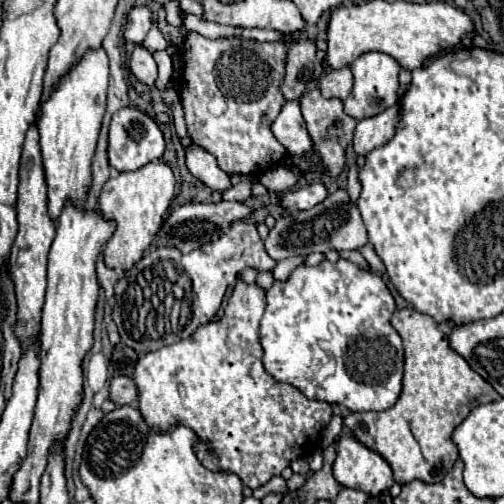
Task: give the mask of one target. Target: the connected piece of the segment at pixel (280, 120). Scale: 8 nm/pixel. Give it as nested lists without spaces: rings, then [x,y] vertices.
[[[286,101],[286,105],[282,107],[280,115],[272,125],[272,133],[288,149],[290,155],[302,155],[314,151],[314,143],[308,135],[298,101]]]

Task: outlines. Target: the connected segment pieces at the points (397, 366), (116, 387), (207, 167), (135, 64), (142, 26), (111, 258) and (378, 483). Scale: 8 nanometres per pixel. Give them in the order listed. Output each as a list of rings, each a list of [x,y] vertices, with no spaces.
[[[324,259],[322,263],[318,263],[314,267],[310,267],[310,265],[296,267],[286,281],[276,281],[266,291],[266,299],[268,299],[268,305],[266,305],[266,313],[260,321],[260,341],[262,341],[262,347],[264,347],[264,367],[276,381],[294,385],[296,389],[300,389],[310,399],[338,403],[338,405],[348,407],[350,411],[384,411],[398,401],[398,397],[402,393],[402,375],[404,375],[404,345],[402,345],[402,337],[398,335],[398,331],[390,325],[392,313],[396,311],[394,297],[392,297],[390,289],[386,287],[386,283],[376,273],[362,271],[360,267],[356,267],[354,263],[350,263],[346,259],[340,259],[336,263],[330,263],[328,259]]]
[[[118,375],[112,379],[112,385],[110,385],[110,399],[116,403],[116,405],[130,405],[130,403],[136,403],[138,399],[138,387],[134,383],[134,379],[126,377],[126,375]]]
[[[190,145],[184,151],[186,151],[186,165],[188,165],[190,173],[194,177],[198,177],[204,185],[208,185],[210,189],[216,189],[220,193],[232,187],[230,175],[218,167],[216,159],[210,153],[206,153],[204,149],[198,149],[198,145]]]
[[[136,47],[132,57],[130,57],[130,69],[136,75],[136,79],[144,81],[146,85],[154,85],[156,77],[158,77],[158,67],[156,61],[152,59],[152,53],[146,51],[144,47]]]
[[[134,7],[128,13],[128,21],[126,21],[126,29],[124,29],[124,39],[128,43],[142,43],[148,29],[154,23],[154,11],[148,7]]]
[[[152,161],[142,165],[136,171],[118,173],[118,177],[110,177],[100,193],[100,211],[116,221],[116,233],[106,243],[104,249],[104,261],[112,269],[130,269],[134,267],[144,251],[152,245],[156,239],[156,233],[160,231],[164,217],[170,209],[170,203],[174,199],[174,187],[176,179],[172,175],[172,169],[162,161]]]
[[[344,429],[338,441],[338,457],[334,461],[334,477],[338,483],[350,489],[360,489],[370,495],[378,495],[392,487],[392,469],[388,461],[356,441],[350,431]]]

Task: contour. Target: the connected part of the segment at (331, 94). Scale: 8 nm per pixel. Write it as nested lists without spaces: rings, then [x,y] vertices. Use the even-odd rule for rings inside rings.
[[[342,67],[342,69],[328,69],[322,79],[320,79],[320,91],[322,97],[326,99],[346,99],[352,91],[352,71],[350,67]]]

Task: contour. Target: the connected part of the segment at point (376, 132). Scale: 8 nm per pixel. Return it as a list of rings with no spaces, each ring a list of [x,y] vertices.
[[[394,105],[374,117],[358,121],[354,131],[354,151],[358,155],[368,155],[372,149],[390,141],[390,137],[394,137],[396,133],[398,119],[400,119],[400,107]]]

